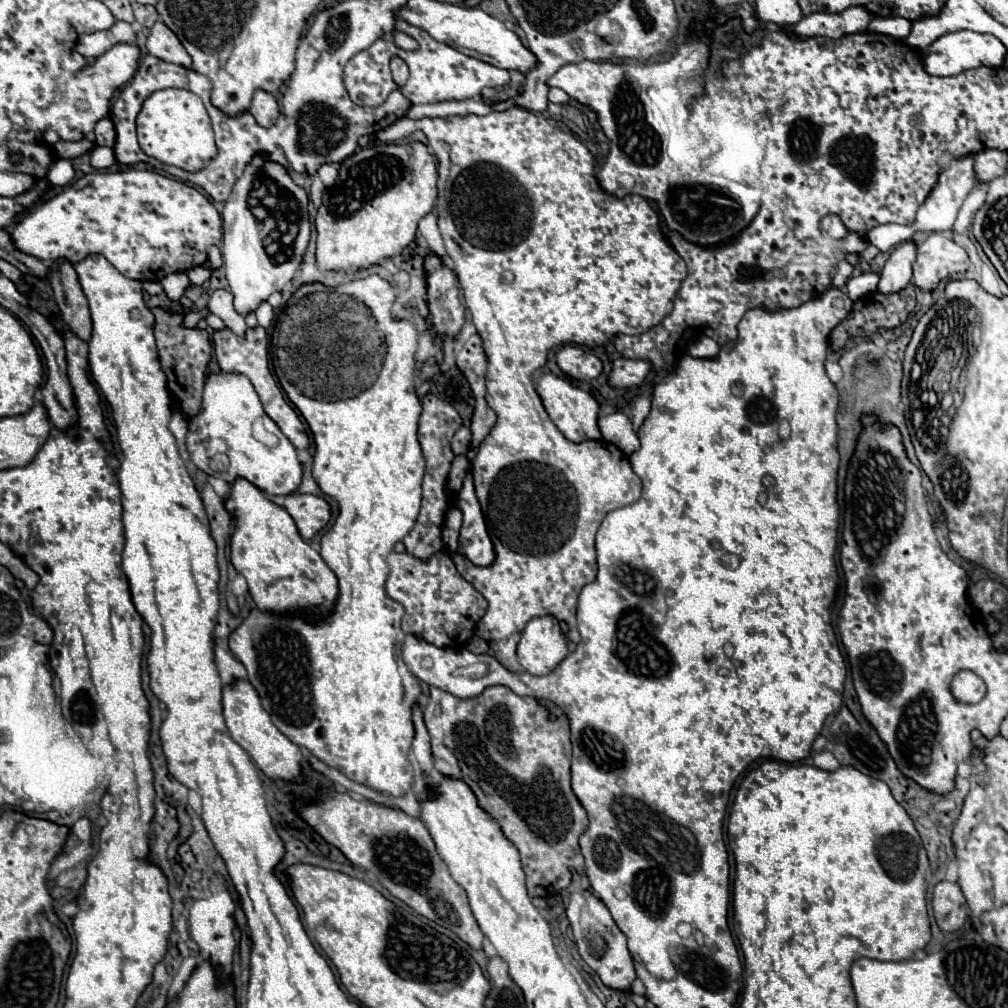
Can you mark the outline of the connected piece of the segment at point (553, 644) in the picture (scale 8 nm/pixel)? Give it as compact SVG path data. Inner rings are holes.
M552 615L532 619L518 641L518 661L530 675L550 673L568 655L566 635Z

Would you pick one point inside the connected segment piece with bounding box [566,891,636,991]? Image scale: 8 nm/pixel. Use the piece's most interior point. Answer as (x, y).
(601, 944)

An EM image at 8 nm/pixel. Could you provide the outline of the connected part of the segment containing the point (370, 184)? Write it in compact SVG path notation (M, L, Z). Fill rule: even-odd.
M422 143L406 145L368 145L358 149L346 161L340 163L338 181L334 187L324 191L324 201L316 215L316 263L320 271L358 271L378 265L384 259L390 259L414 239L418 221L428 215L436 201L436 161L430 155L430 149Z

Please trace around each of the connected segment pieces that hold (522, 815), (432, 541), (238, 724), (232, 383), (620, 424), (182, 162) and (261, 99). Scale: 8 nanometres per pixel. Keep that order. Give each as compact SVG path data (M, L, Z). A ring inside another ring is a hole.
M504 685L486 687L478 697L470 697L470 699L460 699L460 697L454 697L452 693L448 693L448 691L442 691L438 687L430 687L430 699L428 699L428 705L424 707L424 723L426 723L426 729L432 737L430 743L432 743L432 755L434 755L436 771L446 775L446 777L458 777L458 779L466 781L472 787L474 795L478 797L480 807L486 809L500 823L504 835L518 847L520 857L522 857L522 867L524 867L524 873L526 873L526 887L528 887L530 897L550 897L550 895L556 895L558 891L566 889L572 881L570 869L576 869L576 873L580 873L580 875L584 873L584 857L582 857L580 847L578 847L578 837L588 827L588 815L586 815L584 807L580 805L580 801L576 799L576 795L570 789L572 747L570 747L570 725L568 725L568 719L564 715L550 721L548 719L548 709L544 705L540 705L534 697L520 697Z
M428 393L422 397L422 415L420 415L420 427L418 427L418 441L422 445L422 453L426 457L426 475L422 483L422 507L418 521L414 529L404 537L406 553L418 557L418 559L428 559L430 555L444 551L444 541L442 541L442 523L448 511L448 473L450 473L450 463L454 459L454 453L450 449L450 439L462 425L462 419L458 411L444 399Z
M236 679L228 685L222 687L222 707L224 707L224 719L226 719L226 727L232 735L232 739L244 747L250 757L254 759L254 763L262 769L264 775L268 775L270 779L296 779L300 781L300 747L294 745L288 737L284 737L270 721L270 715L262 709L260 697L256 693L256 689L244 679Z
M212 373L206 379L204 385L204 397L202 397L202 409L200 413L192 419L192 427L186 435L186 449L190 453L190 459L198 469L212 477L220 477L228 483L232 483L236 477L244 477L268 495L290 495L300 487L302 479L302 465L296 457L296 447L290 441L280 441L278 447L266 447L260 441L252 437L252 423L256 417L264 417L262 403L250 383L248 377L238 375L238 373Z
M612 413L600 417L598 429L600 429L604 441L614 443L626 455L630 455L632 451L636 451L640 447L640 441L632 429L632 423L624 413Z
M188 89L154 91L142 103L142 109L136 117L136 129L140 149L164 165L174 165L194 173L198 169L204 169L218 155L206 107L200 97Z
M256 91L254 93L254 99L252 99L252 105L250 105L248 111L256 119L256 123L262 125L262 127L274 125L274 121L278 119L278 113L280 113L276 99L266 91Z

